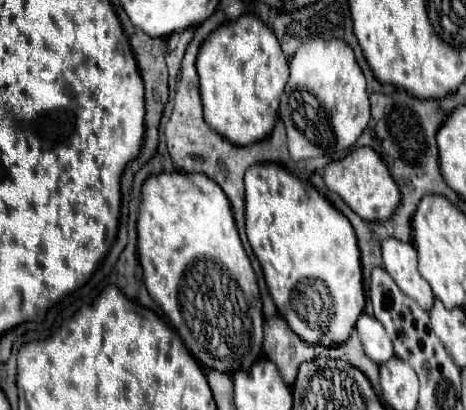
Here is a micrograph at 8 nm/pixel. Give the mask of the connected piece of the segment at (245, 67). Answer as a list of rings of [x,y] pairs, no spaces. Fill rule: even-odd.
[[[241,16],[237,22],[219,26],[201,46],[197,56],[197,72],[201,82],[201,100],[205,122],[235,146],[247,146],[267,138],[275,126],[279,112],[279,96],[289,78],[289,62],[283,54],[277,36],[257,16]]]

